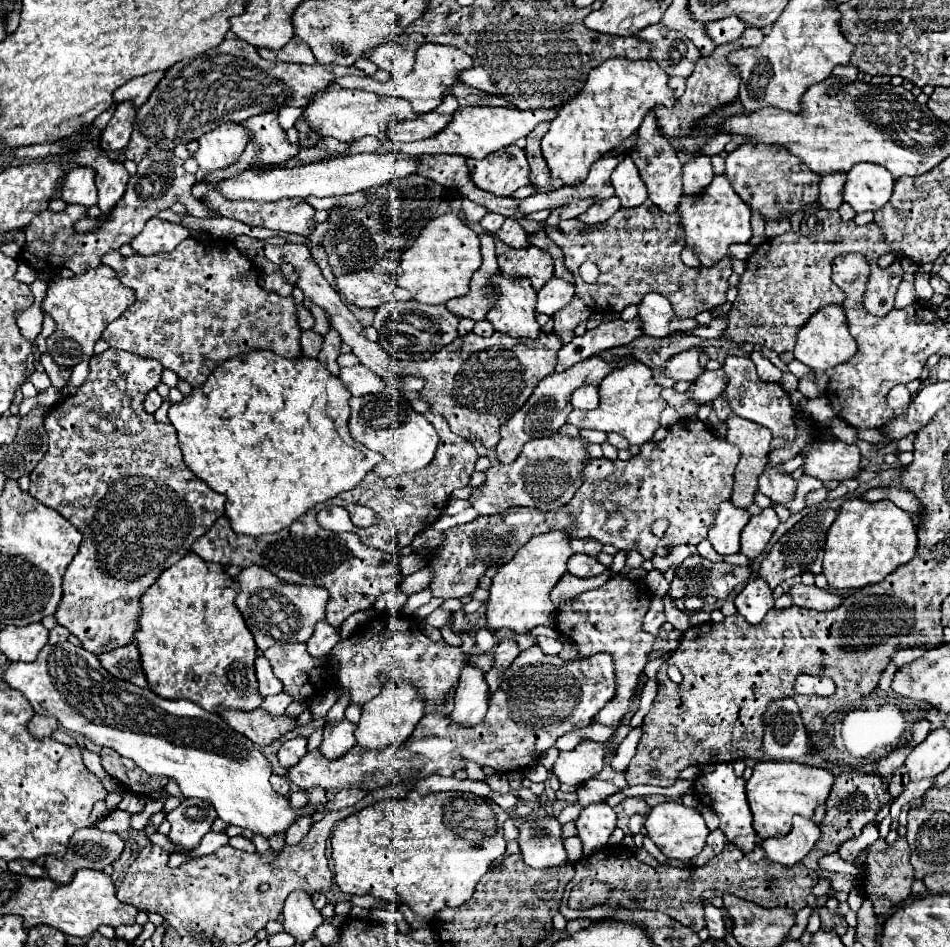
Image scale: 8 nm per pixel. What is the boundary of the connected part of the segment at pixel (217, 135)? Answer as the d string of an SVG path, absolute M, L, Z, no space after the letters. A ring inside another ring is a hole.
M221 124L199 138L199 150L191 158L199 164L199 170L213 174L221 168L235 164L239 154L245 150L247 130L241 124Z

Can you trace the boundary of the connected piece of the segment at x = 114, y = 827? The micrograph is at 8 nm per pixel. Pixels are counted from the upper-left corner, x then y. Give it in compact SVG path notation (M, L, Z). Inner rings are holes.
M113 810L107 818L99 820L95 826L99 826L101 830L111 830L111 832L127 832L129 830L129 824L131 824L131 814L125 812L125 810Z

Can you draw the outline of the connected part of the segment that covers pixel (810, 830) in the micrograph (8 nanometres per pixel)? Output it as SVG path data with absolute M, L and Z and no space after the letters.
M795 816L789 836L767 838L761 842L761 848L763 852L767 852L767 858L771 862L793 866L803 860L803 856L815 846L817 840L819 840L819 826L813 820Z

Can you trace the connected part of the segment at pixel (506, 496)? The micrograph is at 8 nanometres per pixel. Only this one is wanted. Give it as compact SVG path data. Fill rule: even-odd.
M553 434L553 436L541 438L541 440L529 440L515 462L495 464L485 472L485 482L481 486L473 488L473 492L469 496L471 506L479 514L497 514L497 512L505 512L507 508L513 508L513 506L531 506L531 508L539 508L539 510L557 510L559 506L565 506L573 498L577 488L581 486L581 468L583 468L585 460L589 458L583 444L585 444L583 438L567 438L561 434Z

